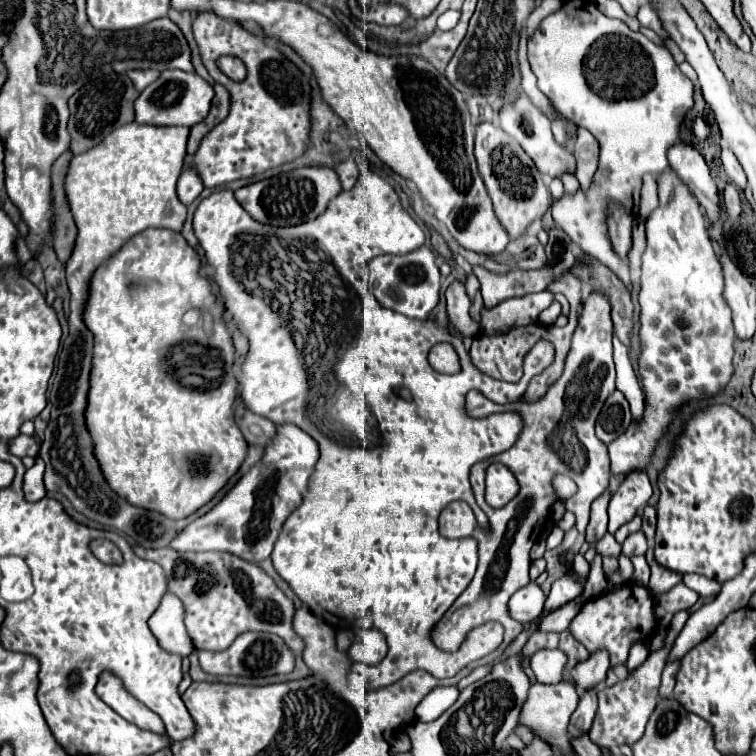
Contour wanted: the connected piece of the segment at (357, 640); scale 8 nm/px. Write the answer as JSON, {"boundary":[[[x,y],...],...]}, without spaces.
{"boundary":[[[356,628],[354,630],[354,640],[352,646],[348,648],[348,656],[354,662],[364,662],[364,664],[376,664],[384,658],[388,650],[386,638],[378,634],[378,630],[364,630]]]}

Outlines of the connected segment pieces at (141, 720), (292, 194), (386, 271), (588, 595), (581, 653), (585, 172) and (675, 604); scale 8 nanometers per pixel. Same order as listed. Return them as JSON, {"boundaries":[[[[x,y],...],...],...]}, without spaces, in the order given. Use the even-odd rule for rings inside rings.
{"boundaries":[[[[104,672],[98,680],[98,686],[96,686],[96,694],[112,708],[116,710],[122,718],[126,718],[127,721],[140,726],[142,730],[152,730],[157,734],[164,734],[164,724],[158,716],[150,708],[136,700],[132,694],[128,694],[122,686],[122,682],[110,674],[110,672]]],[[[302,166],[274,178],[266,178],[244,188],[236,190],[236,200],[240,206],[258,222],[272,226],[294,226],[300,222],[308,222],[322,214],[332,200],[332,196],[340,194],[342,186],[332,168],[326,166]]],[[[420,246],[404,256],[376,256],[370,262],[370,278],[368,286],[382,308],[400,312],[414,320],[426,320],[428,314],[438,304],[440,294],[440,272],[436,266],[436,256],[428,246]]],[[[596,554],[594,560],[590,562],[590,574],[588,574],[588,580],[586,580],[584,598],[586,600],[598,598],[600,594],[606,592],[606,588],[608,588],[608,582],[606,582],[606,576],[604,576],[604,570],[602,570],[602,554]]],[[[564,630],[560,634],[560,648],[568,654],[568,664],[570,666],[576,666],[576,662],[582,662],[589,656],[587,649],[572,636],[570,630]]],[[[578,128],[578,138],[576,138],[576,144],[574,144],[574,154],[576,154],[576,160],[578,160],[576,178],[578,178],[580,188],[584,192],[588,190],[592,176],[598,168],[598,152],[600,152],[600,148],[598,148],[596,138],[588,130]]],[[[680,584],[680,586],[674,586],[670,592],[656,596],[654,614],[662,626],[668,626],[676,612],[692,608],[696,600],[698,600],[698,594],[690,590],[686,584]]]]}

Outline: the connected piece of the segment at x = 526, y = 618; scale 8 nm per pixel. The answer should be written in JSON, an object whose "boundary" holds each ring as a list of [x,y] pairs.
{"boundary":[[[530,582],[528,586],[520,588],[512,598],[510,598],[510,614],[512,618],[516,618],[518,622],[526,624],[532,622],[534,618],[540,616],[542,608],[544,608],[544,592],[536,582]]]}

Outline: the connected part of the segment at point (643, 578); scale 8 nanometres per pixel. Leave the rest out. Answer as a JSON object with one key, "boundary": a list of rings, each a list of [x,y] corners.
{"boundary":[[[632,556],[632,566],[634,566],[634,574],[632,574],[632,582],[640,584],[640,586],[648,586],[648,578],[650,578],[650,568],[646,564],[644,556]]]}

